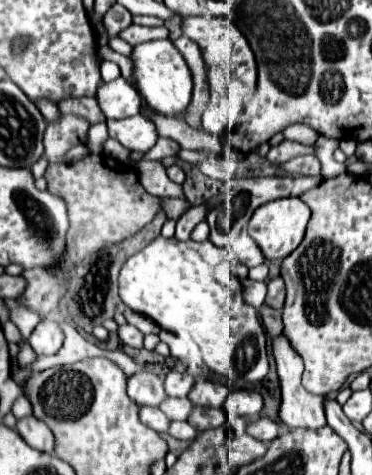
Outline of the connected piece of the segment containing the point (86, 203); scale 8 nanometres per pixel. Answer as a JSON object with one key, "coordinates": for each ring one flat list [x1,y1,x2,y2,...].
{"coordinates":[[89,154,73,164,49,164,45,170,47,190,65,198,69,206,69,234,67,234,67,262,69,272,87,254,101,250,109,242,121,242,139,232,161,210,159,198,143,190,137,180,137,172,131,166,123,166,115,158]]}

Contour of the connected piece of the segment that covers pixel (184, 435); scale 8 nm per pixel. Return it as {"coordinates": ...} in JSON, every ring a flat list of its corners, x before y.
{"coordinates":[[171,422,169,434,173,438,179,438,179,440,193,440,199,432,189,422]]}

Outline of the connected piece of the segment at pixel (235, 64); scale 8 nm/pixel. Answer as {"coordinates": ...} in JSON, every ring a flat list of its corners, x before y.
{"coordinates":[[201,16,183,18,181,28,183,28,185,36,189,36,193,42,199,44,199,48,203,52,203,60,205,60,207,70,209,70,209,82,211,84,219,82,219,78,227,80,227,72,233,70,235,76,243,84,253,84,253,92,255,92,255,86,257,86,255,56,253,56,253,51,247,40,243,38,243,34,239,34,239,30,227,18,201,18]]}

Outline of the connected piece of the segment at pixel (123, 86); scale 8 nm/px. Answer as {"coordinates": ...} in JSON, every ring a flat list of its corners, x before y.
{"coordinates":[[123,78,101,84,97,88,95,98,97,98,103,114,111,120,121,120,121,118,127,118,127,116,141,114,141,96]]}

